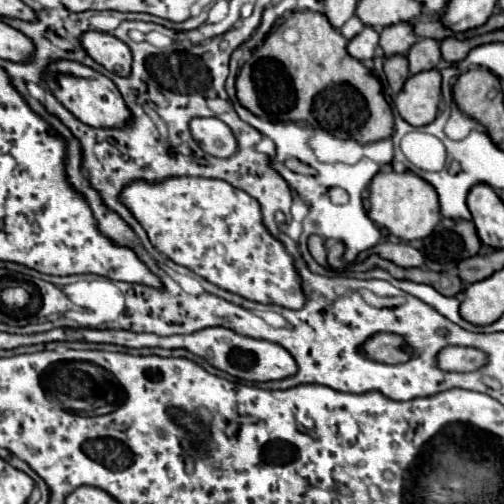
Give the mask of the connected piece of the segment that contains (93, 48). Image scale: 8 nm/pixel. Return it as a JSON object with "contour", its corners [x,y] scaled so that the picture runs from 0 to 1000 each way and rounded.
{"contour":[[[169,62],[161,69],[161,93],[181,117],[204,129],[212,141],[224,141],[240,153],[252,153],[260,141],[260,101],[232,73],[200,62]]]}

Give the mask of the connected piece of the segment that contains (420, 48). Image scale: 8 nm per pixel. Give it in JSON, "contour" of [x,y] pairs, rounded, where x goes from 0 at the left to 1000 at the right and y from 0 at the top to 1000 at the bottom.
{"contour":[[[827,77],[827,85],[808,105],[808,121],[815,149],[863,137],[867,125],[875,121],[871,85],[863,77]]]}

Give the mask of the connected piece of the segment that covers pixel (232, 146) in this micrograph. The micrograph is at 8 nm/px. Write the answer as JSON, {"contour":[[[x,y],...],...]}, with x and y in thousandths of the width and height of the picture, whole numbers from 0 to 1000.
{"contour":[[[387,232],[375,244],[375,256],[395,292],[415,308],[454,312],[462,308],[462,300],[470,300],[470,280],[462,276],[462,264],[431,232]]]}

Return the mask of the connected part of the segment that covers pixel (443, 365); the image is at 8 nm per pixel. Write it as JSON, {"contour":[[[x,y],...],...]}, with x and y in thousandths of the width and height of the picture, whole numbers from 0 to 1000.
{"contour":[[[883,688],[867,700],[867,728],[879,736],[942,736],[966,720],[966,704],[938,688]]]}

